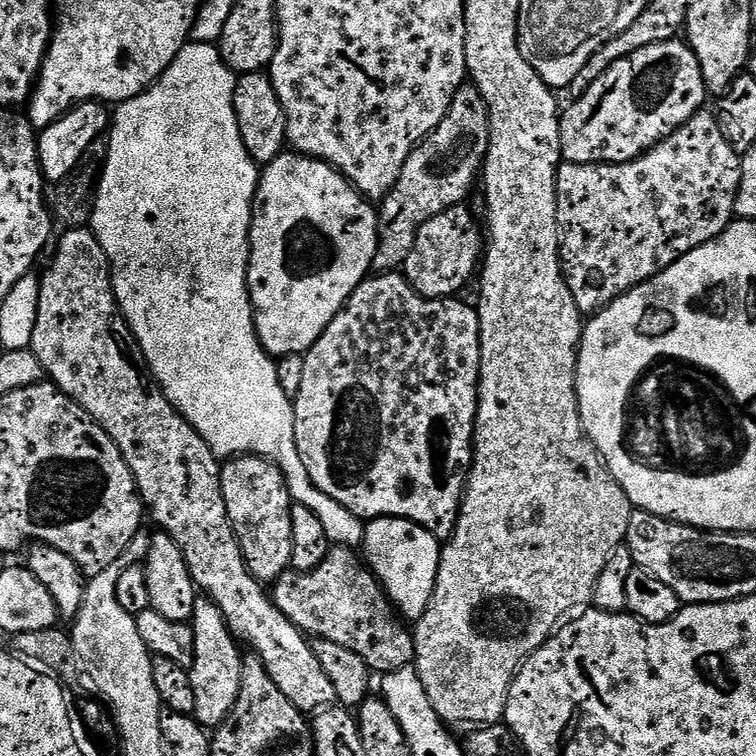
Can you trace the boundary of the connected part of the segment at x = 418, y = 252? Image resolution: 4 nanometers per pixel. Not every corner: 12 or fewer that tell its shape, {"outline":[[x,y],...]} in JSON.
{"outline":[[468,206],[418,230],[402,275],[426,298],[473,283],[485,233]]}

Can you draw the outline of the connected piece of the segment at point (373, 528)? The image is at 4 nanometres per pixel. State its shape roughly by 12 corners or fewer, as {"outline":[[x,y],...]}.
{"outline":[[383,516],[363,559],[405,621],[426,614],[441,541]]}

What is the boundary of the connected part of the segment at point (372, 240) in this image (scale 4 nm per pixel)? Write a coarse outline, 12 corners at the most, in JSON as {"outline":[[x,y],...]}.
{"outline":[[326,162],[263,165],[248,293],[269,356],[373,271],[377,209]]}

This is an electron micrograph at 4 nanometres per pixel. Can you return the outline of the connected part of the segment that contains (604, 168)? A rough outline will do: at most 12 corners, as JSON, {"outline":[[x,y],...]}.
{"outline":[[701,110],[628,164],[561,163],[564,276],[601,312],[733,223]]}

